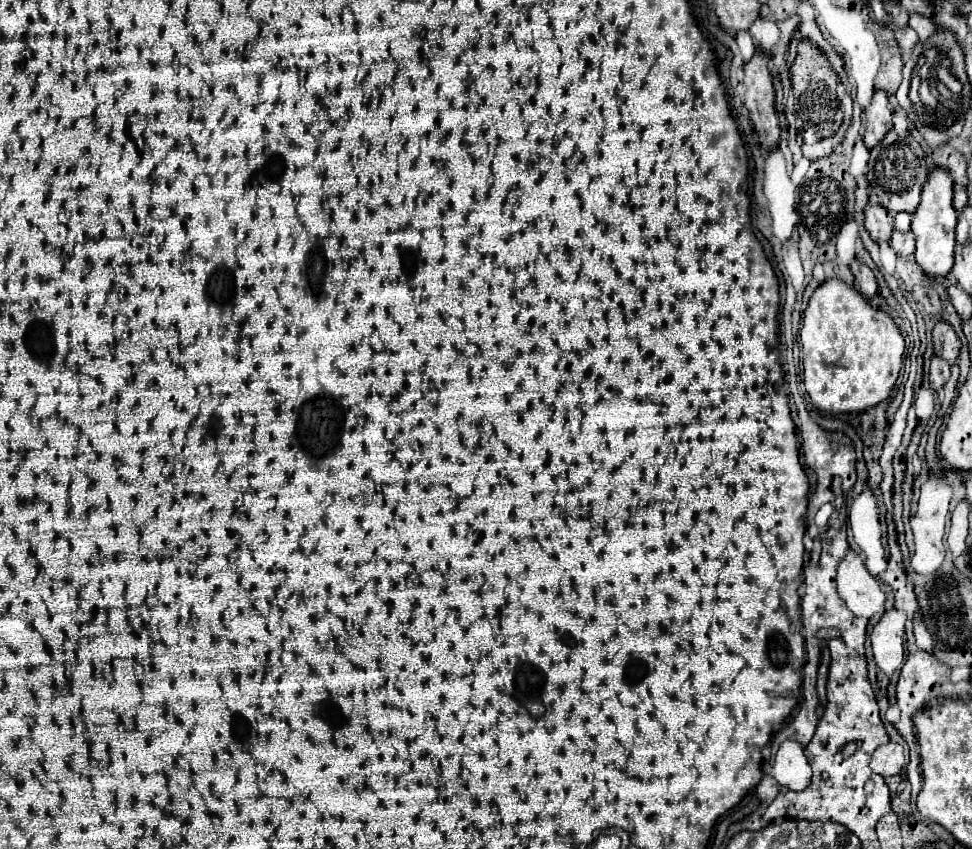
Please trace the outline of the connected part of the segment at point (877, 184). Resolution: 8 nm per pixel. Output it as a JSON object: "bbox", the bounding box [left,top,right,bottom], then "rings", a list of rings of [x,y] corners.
{"bbox":[867,130,927,214],"rings":[[[891,130],[873,150],[869,158],[869,172],[867,180],[871,186],[871,194],[877,196],[879,204],[887,210],[895,212],[909,212],[915,214],[915,208],[919,206],[923,182],[927,182],[927,162],[923,160],[925,152],[921,144],[907,136],[899,136],[895,130]]]}

